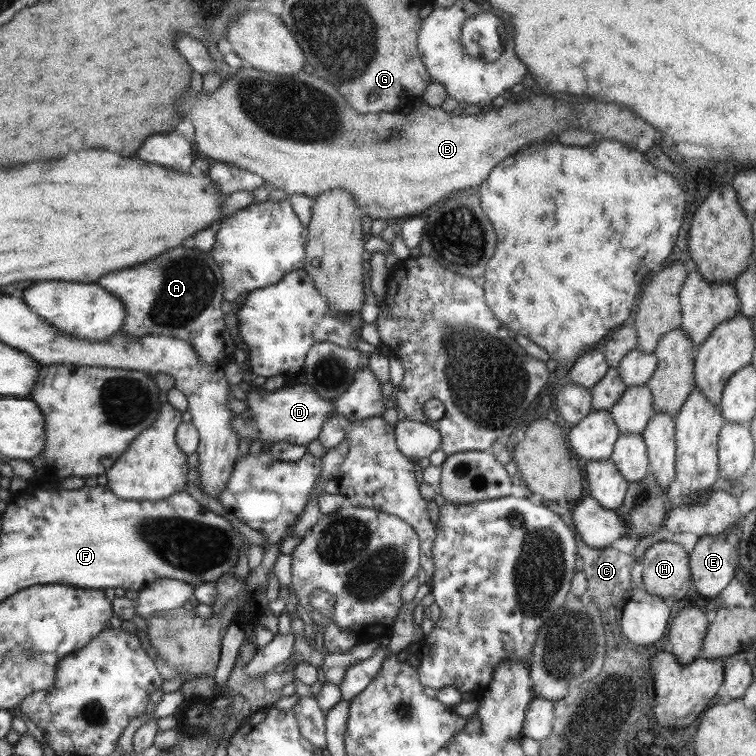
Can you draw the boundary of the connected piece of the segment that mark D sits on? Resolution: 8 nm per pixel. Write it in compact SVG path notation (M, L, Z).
M297 384L290 387L281 386L275 391L265 391L262 387L251 386L251 389L247 391L247 397L245 406L247 409L243 413L233 413L231 417L231 428L235 428L235 434L239 436L239 441L252 442L259 438L260 442L289 442L293 446L307 446L309 442L317 439L319 431L321 431L321 425L323 421L329 417L329 415L335 414L333 401L325 401L319 396L313 388L309 388L307 384Z

